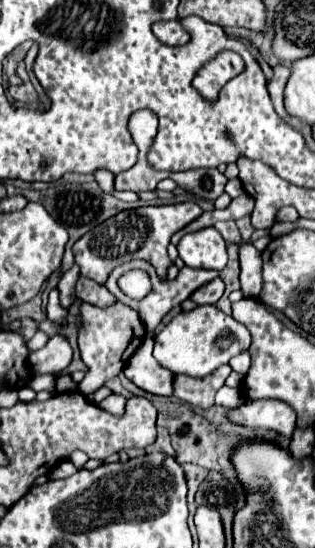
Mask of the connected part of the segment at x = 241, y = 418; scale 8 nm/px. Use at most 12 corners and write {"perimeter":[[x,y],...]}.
{"perimeter":[[271,399],[243,403],[227,419],[291,439],[293,411]]}

